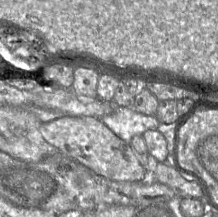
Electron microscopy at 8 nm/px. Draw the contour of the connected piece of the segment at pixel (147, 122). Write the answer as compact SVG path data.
M115 105L114 111L101 118L101 121L126 143L135 135L142 135L150 129L157 129L159 121L155 115L144 115L131 107Z

